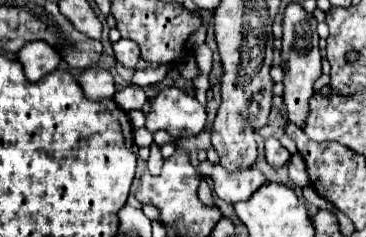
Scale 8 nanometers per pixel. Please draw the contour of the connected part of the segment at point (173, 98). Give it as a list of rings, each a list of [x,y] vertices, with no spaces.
[[[162,86],[150,100],[146,130],[166,130],[174,138],[198,136],[206,124],[206,108],[178,86]]]

